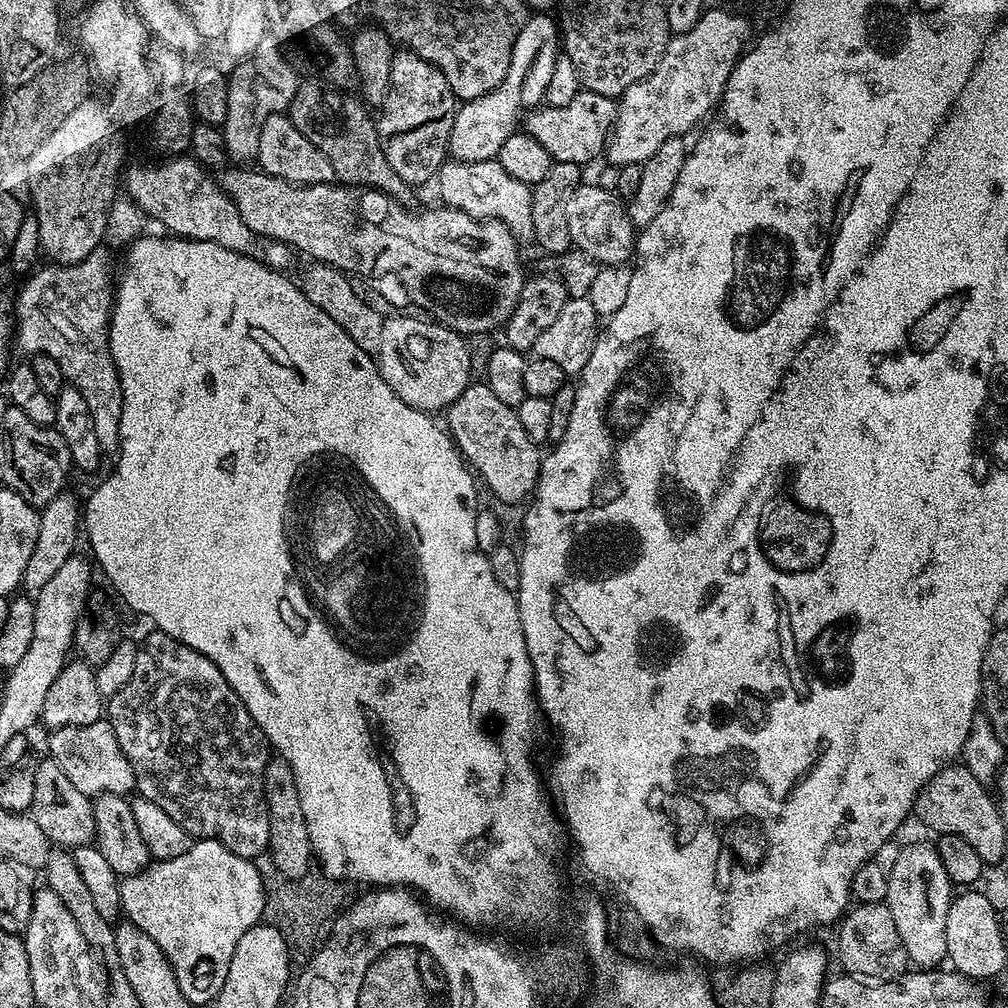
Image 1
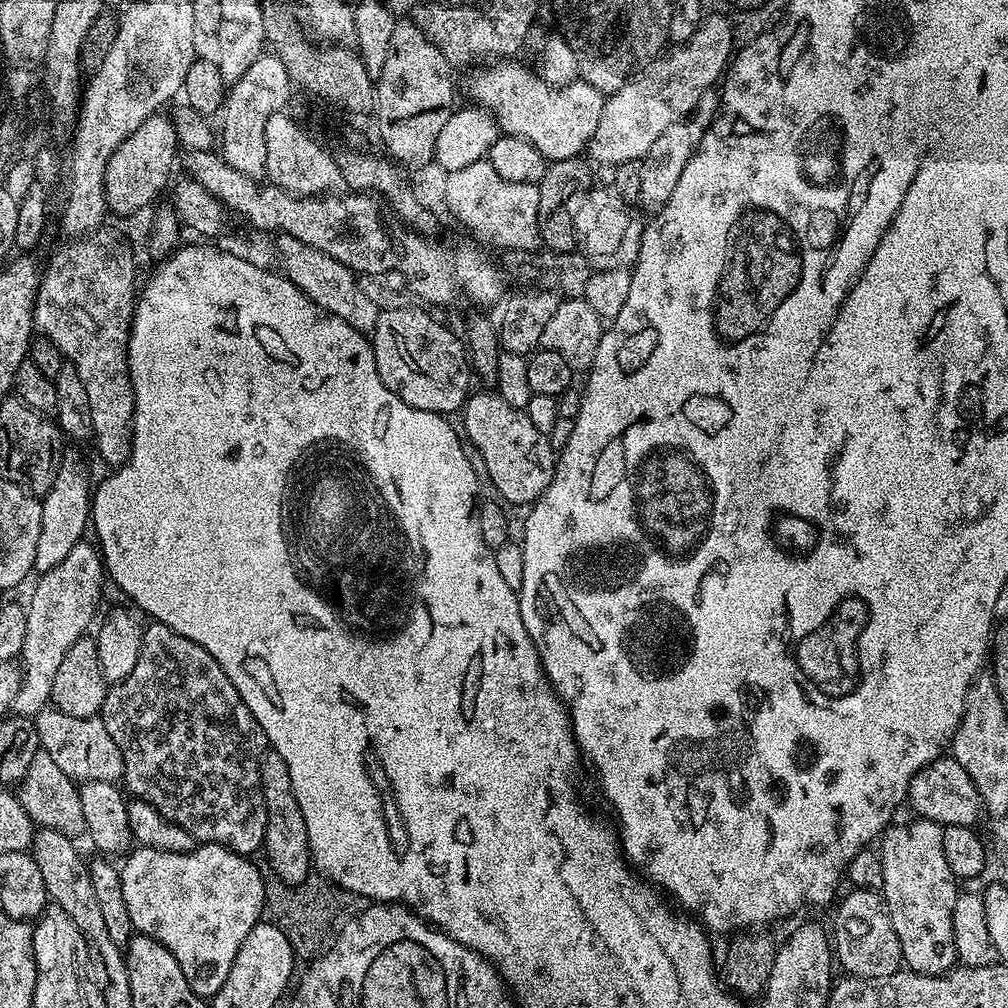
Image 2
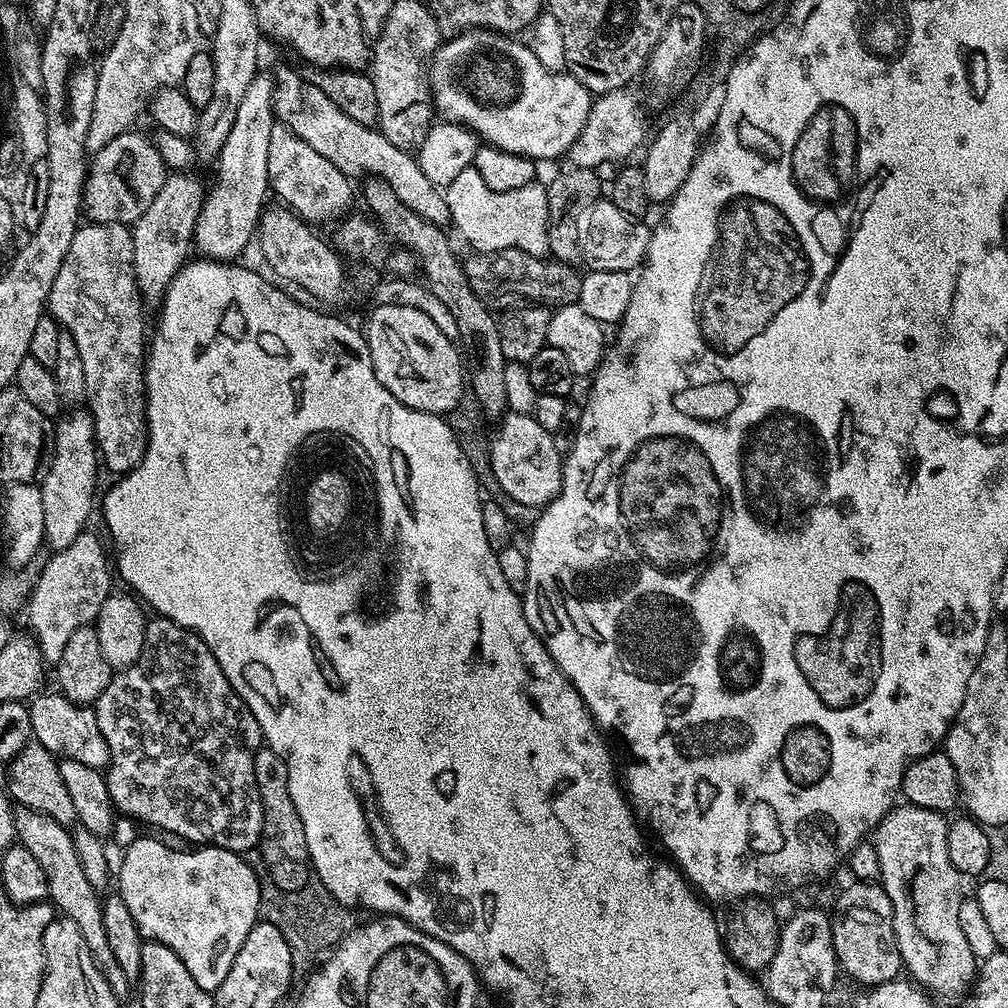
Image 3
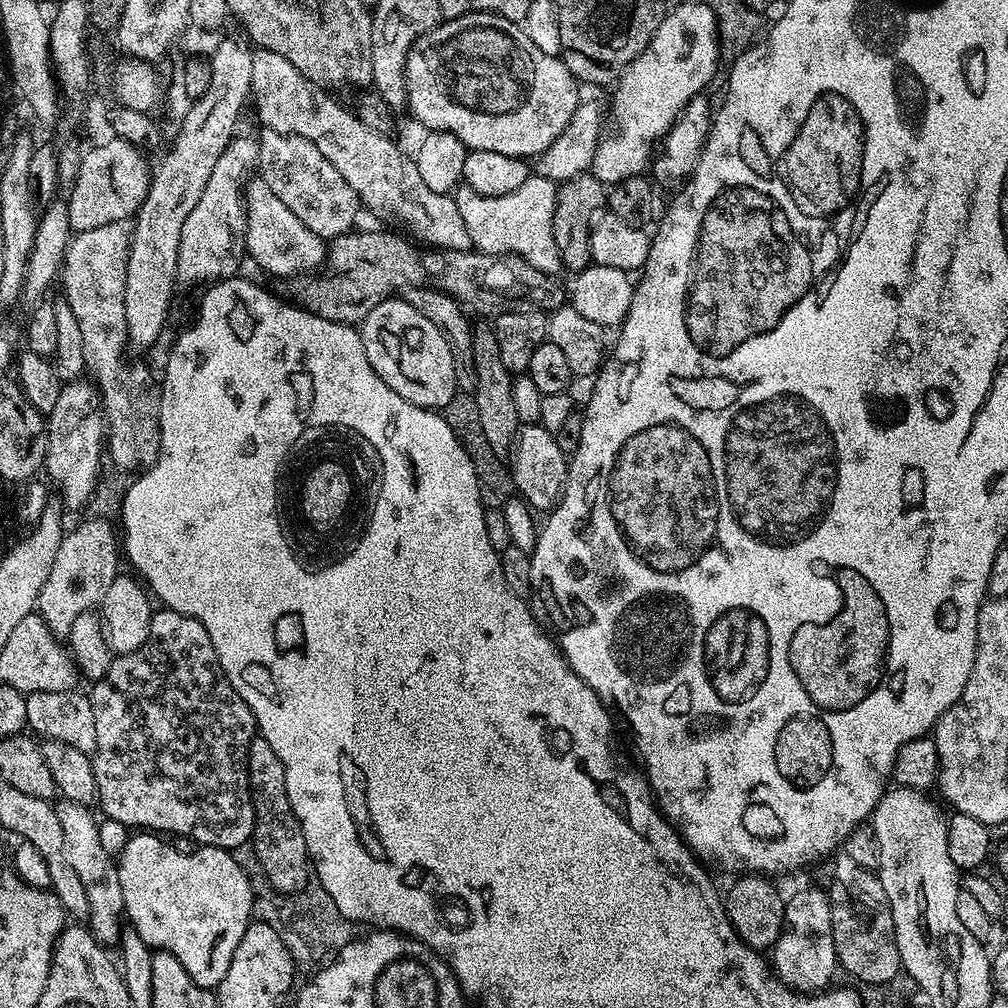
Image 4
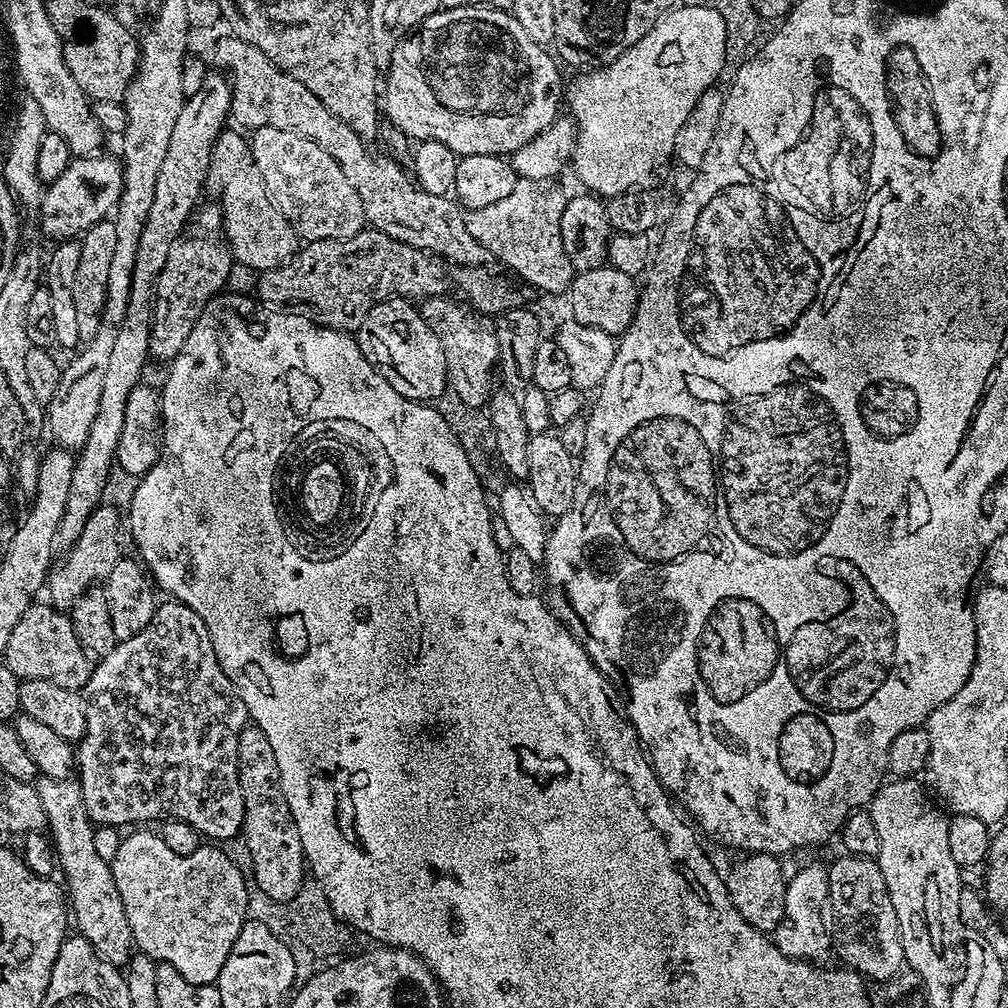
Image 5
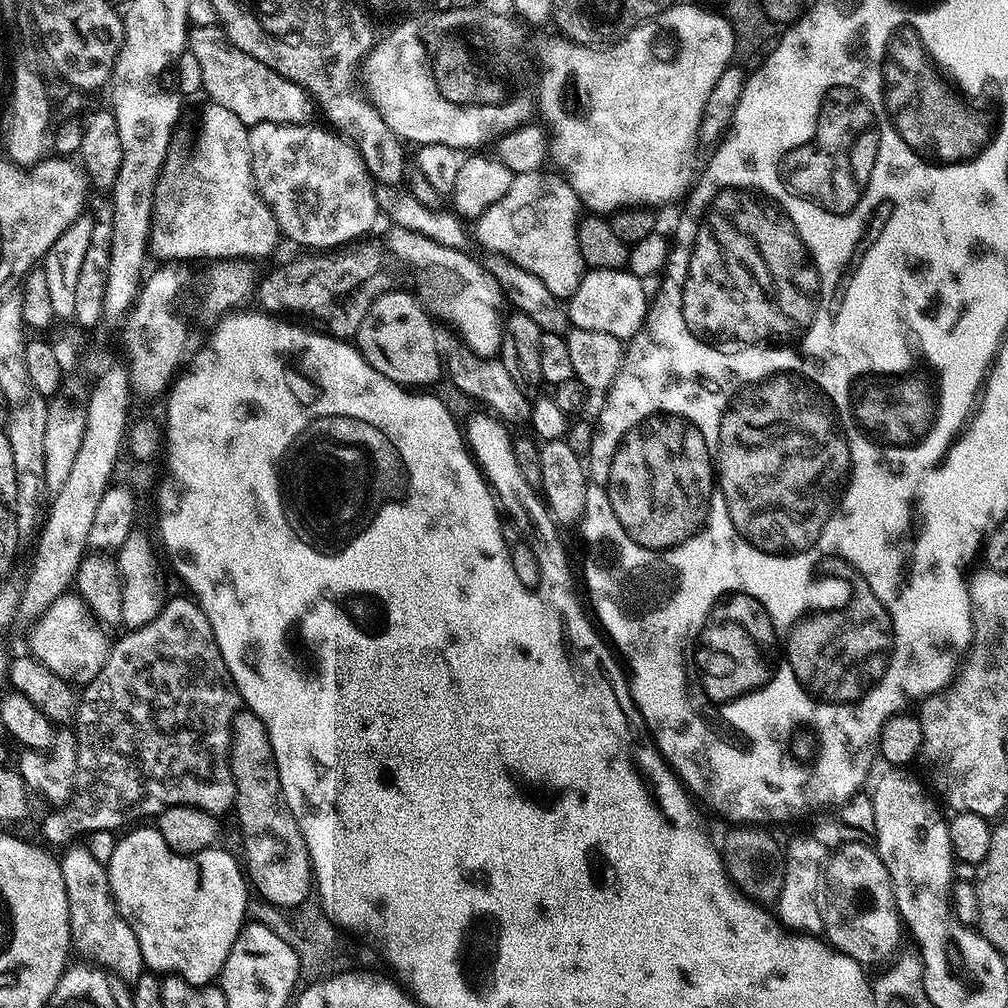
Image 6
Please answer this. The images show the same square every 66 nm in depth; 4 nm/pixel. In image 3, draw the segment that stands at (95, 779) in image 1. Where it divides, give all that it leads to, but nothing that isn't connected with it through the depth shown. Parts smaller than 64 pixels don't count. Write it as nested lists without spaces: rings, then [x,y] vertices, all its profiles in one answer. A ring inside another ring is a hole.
[[[44,690],[31,697],[28,709],[30,710],[30,726],[33,737],[42,746],[46,746],[46,750],[50,750],[53,756],[71,760],[73,764],[81,764],[87,768],[107,769],[108,747],[106,746],[106,738],[102,734],[102,730],[98,730],[98,718],[91,707],[70,702],[60,695],[59,691],[47,692]]]

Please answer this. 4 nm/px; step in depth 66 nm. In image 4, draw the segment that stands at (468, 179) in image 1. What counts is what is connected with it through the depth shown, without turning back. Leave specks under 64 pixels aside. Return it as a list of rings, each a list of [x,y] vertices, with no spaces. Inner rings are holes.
[[[529,174],[526,182],[518,186],[518,190],[501,196],[483,196],[467,186],[455,189],[454,199],[458,206],[458,214],[462,214],[462,222],[466,222],[466,230],[472,239],[472,248],[478,252],[488,252],[491,256],[507,254],[520,256],[534,270],[542,270],[549,274],[561,271],[562,265],[558,254],[558,242],[554,242],[554,210],[556,209],[556,194],[558,191],[557,181],[547,180],[539,174]]]

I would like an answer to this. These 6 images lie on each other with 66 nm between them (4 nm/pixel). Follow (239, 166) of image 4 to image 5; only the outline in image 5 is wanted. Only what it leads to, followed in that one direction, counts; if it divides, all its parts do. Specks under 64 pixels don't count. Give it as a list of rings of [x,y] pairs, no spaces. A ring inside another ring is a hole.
[[[216,206],[203,208],[198,212],[200,232],[193,236],[185,235],[173,242],[166,266],[162,266],[158,274],[152,337],[148,350],[153,357],[161,356],[164,362],[172,361],[179,354],[186,338],[190,338],[190,330],[194,330],[202,310],[215,296],[225,291],[224,283],[234,269],[232,249],[228,247],[227,239],[221,235],[224,226],[221,209]]]

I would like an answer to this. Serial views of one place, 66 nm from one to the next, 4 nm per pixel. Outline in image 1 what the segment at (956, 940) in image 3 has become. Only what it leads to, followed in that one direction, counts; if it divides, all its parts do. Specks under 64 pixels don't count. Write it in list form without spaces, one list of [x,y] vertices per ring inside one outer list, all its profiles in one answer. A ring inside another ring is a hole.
[[[931,843],[912,844],[902,849],[896,861],[890,864],[886,903],[894,918],[894,926],[898,926],[898,938],[902,938],[909,961],[917,969],[932,970],[945,963],[948,954],[946,914],[952,905],[953,895],[954,885]]]

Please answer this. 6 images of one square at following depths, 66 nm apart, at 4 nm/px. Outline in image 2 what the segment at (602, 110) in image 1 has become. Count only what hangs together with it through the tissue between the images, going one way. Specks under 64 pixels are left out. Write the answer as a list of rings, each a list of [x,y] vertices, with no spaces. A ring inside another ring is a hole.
[[[504,58],[493,68],[484,68],[468,84],[468,92],[485,112],[492,113],[496,127],[503,135],[517,136],[542,150],[548,161],[579,157],[587,149],[590,138],[602,118],[606,99],[585,80],[577,78],[564,88],[547,84],[540,74],[523,68],[512,58]]]

